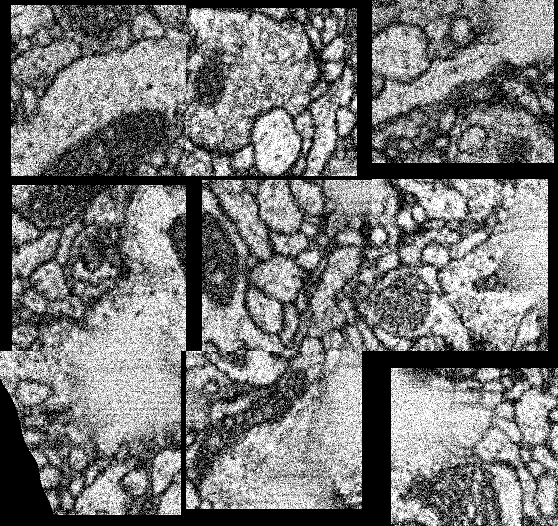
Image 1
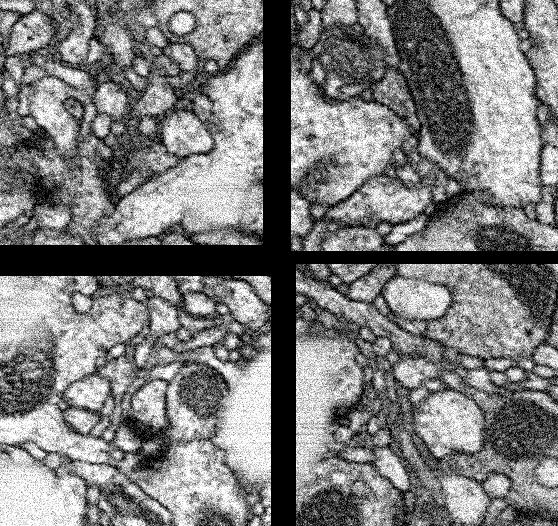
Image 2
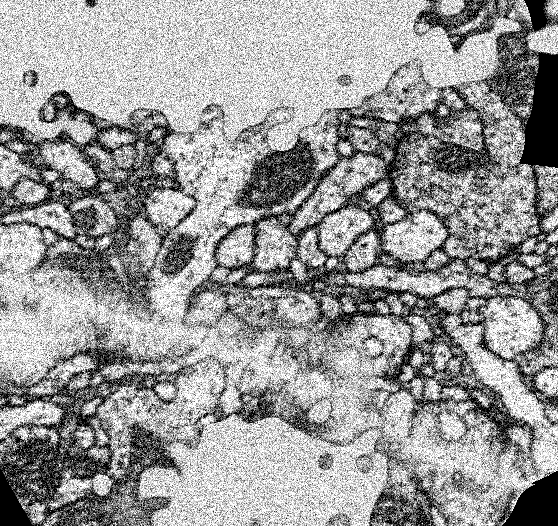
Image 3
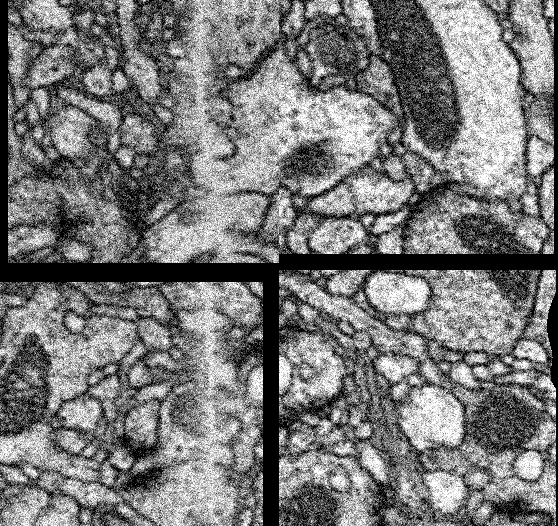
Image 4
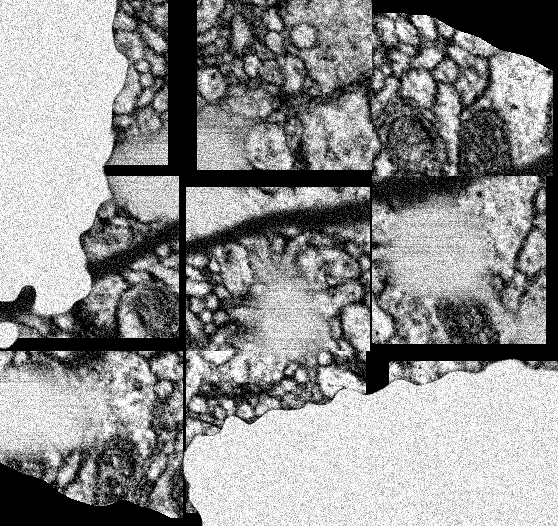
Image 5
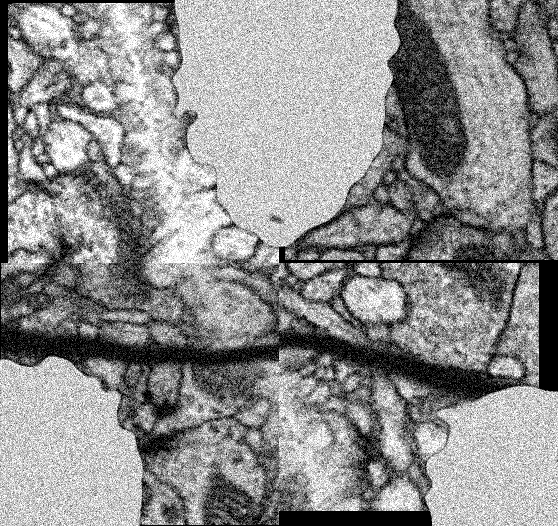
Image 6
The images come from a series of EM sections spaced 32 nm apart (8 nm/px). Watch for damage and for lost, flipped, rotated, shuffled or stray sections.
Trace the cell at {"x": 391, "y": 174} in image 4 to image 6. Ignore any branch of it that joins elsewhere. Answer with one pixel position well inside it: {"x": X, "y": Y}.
{"x": 400, "y": 198}

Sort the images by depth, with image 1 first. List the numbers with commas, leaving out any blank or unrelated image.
1, 3, 6, 4, 2, 5

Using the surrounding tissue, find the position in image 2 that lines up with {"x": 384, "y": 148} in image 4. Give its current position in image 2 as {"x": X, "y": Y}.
{"x": 400, "y": 158}

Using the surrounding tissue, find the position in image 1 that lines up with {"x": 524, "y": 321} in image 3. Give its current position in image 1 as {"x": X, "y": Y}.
{"x": 395, "y": 40}

